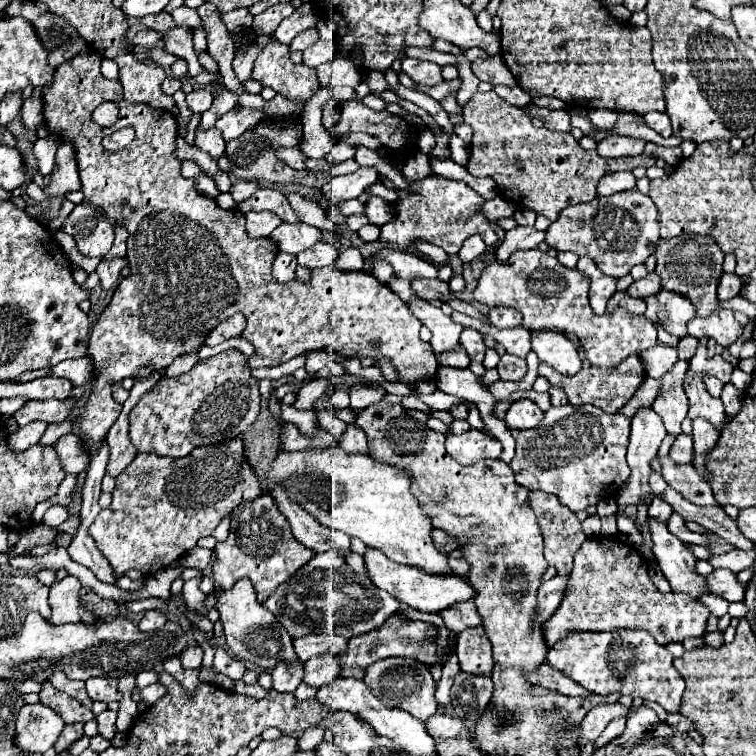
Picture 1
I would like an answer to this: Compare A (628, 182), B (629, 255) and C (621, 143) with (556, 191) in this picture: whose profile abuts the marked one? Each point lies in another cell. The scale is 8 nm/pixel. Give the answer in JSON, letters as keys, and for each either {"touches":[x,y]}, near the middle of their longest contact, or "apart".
{"A":{"touches":[607,174]},"B":{"touches":[573,204]},"C":{"touches":[612,157]}}

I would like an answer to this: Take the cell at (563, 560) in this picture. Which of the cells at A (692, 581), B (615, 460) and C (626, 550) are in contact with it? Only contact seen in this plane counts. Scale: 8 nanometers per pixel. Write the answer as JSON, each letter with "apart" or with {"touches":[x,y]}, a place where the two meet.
{"A":"apart","B":{"touches":[556,498]},"C":{"touches":[573,555]}}

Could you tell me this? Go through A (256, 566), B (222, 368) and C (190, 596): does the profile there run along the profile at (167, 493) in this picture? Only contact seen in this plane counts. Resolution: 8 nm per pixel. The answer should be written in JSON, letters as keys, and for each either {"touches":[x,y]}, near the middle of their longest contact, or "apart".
{"A":{"touches":[246,500]},"B":{"touches":[189,452]},"C":"apart"}

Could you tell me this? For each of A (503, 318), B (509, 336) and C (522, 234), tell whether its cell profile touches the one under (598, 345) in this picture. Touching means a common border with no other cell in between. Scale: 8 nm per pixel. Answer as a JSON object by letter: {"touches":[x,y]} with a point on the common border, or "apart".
{"A":{"touches":[512,308]},"B":{"touches":[526,329]},"C":{"touches":[513,252]}}

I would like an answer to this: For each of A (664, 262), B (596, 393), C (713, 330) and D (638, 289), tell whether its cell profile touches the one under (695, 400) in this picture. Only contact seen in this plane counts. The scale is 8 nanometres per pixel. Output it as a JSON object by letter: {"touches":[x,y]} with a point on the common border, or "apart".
{"A":"apart","B":"apart","C":"apart","D":"apart"}

